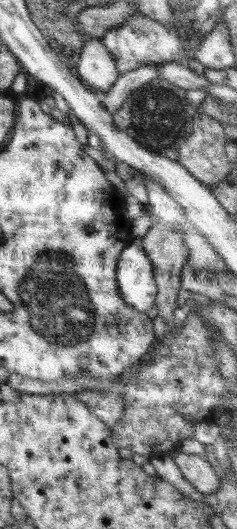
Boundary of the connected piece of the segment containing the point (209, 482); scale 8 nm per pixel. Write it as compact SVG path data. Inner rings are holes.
M178 454L175 464L187 482L190 482L199 492L213 494L220 487L220 477L213 471L207 458L198 455Z

